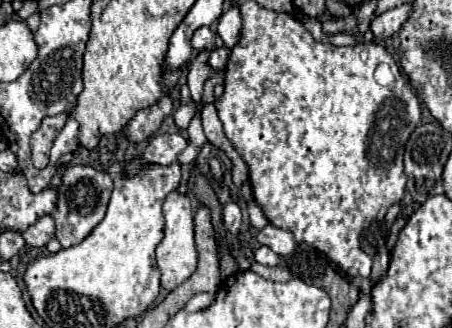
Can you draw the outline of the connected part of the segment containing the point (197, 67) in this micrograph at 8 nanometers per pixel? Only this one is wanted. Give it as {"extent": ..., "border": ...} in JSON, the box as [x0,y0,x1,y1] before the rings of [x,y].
{"extent":[188,52,216,104],"border":[[[200,52],[200,56],[196,60],[192,60],[190,72],[188,72],[188,86],[190,86],[190,92],[192,92],[192,100],[196,104],[200,104],[200,100],[202,100],[204,82],[208,80],[208,76],[212,76],[216,72],[206,64],[206,58],[208,58],[208,52]]]}

